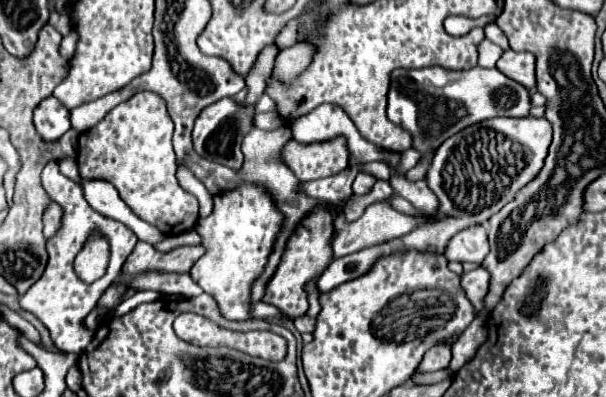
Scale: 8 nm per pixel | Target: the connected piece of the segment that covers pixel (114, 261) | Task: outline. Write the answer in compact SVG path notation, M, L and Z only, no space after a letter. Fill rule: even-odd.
M50 161L44 167L41 173L41 183L44 185L46 193L50 195L50 199L56 201L64 209L64 219L62 219L60 231L52 239L48 239L46 247L50 253L50 261L46 265L46 273L42 273L42 277L24 295L20 295L20 307L34 313L50 329L52 341L58 349L82 353L82 349L86 349L86 345L90 343L90 337L94 335L94 333L86 333L86 329L82 329L82 317L86 317L86 313L90 313L90 309L94 309L94 305L98 303L104 289L112 283L112 279L122 269L124 261L132 253L138 239L124 225L118 225L116 221L110 221L94 211L85 200L80 185L76 185L74 181L64 177L60 173L56 161ZM98 231L100 231L100 235L106 237L106 241L110 245L110 261L108 261L106 273L98 281L88 285L74 273L72 263L74 263L74 257L82 251L88 237Z

